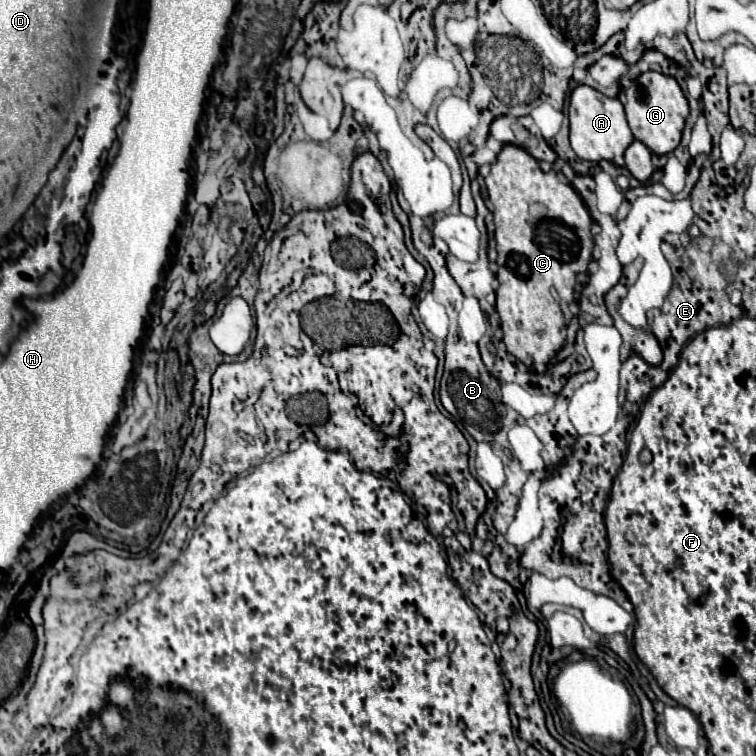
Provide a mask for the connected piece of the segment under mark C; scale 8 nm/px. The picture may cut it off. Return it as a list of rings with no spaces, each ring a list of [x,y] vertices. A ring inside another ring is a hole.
[[[504,144],[504,148],[500,150],[490,174],[486,176],[486,188],[488,200],[494,206],[494,236],[498,242],[496,278],[500,282],[500,288],[496,290],[496,310],[500,314],[502,340],[508,352],[528,368],[532,364],[544,366],[548,364],[550,356],[558,352],[566,342],[566,328],[572,318],[570,302],[574,300],[576,274],[586,272],[592,262],[592,216],[576,190],[558,172],[544,172],[534,156],[514,144]]]

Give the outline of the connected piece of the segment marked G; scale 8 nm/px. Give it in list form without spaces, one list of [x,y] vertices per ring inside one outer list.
[[[648,70],[630,82],[624,90],[626,116],[636,140],[644,142],[654,154],[668,154],[680,144],[682,128],[688,116],[688,100],[674,76]]]

